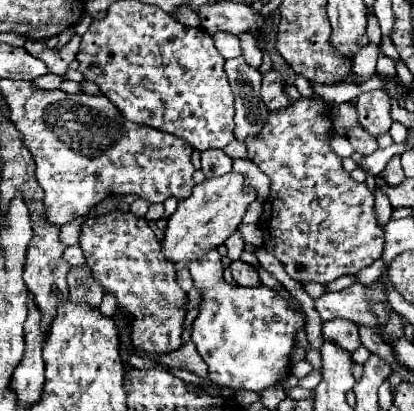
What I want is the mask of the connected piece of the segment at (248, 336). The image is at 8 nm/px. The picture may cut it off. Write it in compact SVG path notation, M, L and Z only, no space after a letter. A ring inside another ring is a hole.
M208 251L200 259L192 259L188 269L192 273L194 287L204 291L200 313L192 323L192 341L210 367L210 381L232 387L234 391L250 389L256 393L284 381L292 365L290 351L296 345L294 333L304 327L302 315L290 309L290 305L280 299L280 293L266 285L228 285L222 277L218 251Z

